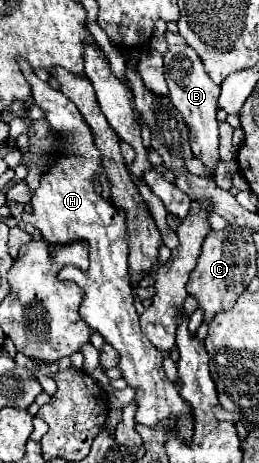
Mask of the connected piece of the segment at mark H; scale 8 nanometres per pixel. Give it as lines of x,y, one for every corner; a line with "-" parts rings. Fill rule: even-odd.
17,59
21,73
33,87
33,103
41,107
51,131
59,141
63,141
63,153
55,157
55,165
43,173
39,189
33,191
31,197
31,213
23,211
23,219
33,223
47,243
69,243
83,239
89,243
89,269
81,271
77,267
63,267
59,271
59,279
71,279
85,291
85,301
81,303
81,317
83,321
99,331
109,345
113,345
119,355
119,369
127,383
139,389
137,403
139,411
135,421
147,427
155,427
163,423
165,427
175,423
179,435
189,441
193,427
191,427
191,407
181,397
177,385
165,377
163,371
163,353
147,341
139,327
139,315
135,311
135,295
129,279
129,265
127,265
127,229
125,217
119,213
105,197
97,195
91,183
93,173
99,169
99,151
93,145
93,135
89,125
83,121
77,107
57,89
53,89
47,81
41,81
31,65
23,59

